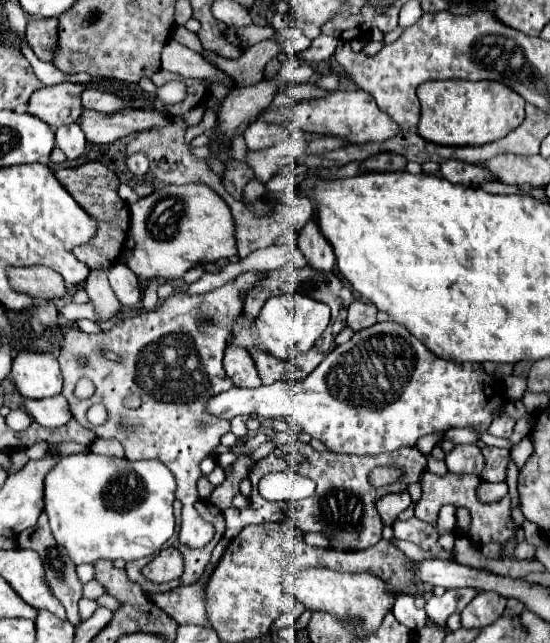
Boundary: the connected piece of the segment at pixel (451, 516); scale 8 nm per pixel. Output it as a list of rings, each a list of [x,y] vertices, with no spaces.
[[[445,505],[440,509],[436,529],[439,535],[446,531],[453,531],[455,527],[455,508],[451,505]]]

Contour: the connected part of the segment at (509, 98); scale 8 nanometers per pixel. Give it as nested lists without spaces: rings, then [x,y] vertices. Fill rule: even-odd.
[[[431,80],[417,88],[421,105],[419,134],[443,146],[483,146],[505,138],[525,118],[525,100],[505,84],[491,80]]]

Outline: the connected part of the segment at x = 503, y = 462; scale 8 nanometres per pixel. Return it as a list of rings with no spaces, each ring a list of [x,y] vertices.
[[[483,448],[481,450],[485,456],[485,468],[481,472],[485,482],[503,482],[505,472],[507,472],[507,462],[509,462],[509,450],[507,448]]]

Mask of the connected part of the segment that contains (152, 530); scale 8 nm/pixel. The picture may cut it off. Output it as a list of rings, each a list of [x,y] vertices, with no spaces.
[[[93,452],[63,456],[45,476],[43,490],[43,510],[49,516],[51,532],[75,564],[97,562],[97,560],[139,560],[153,556],[161,546],[173,536],[175,500],[175,478],[171,470],[159,460],[139,460],[131,462],[127,458],[97,456]]]

